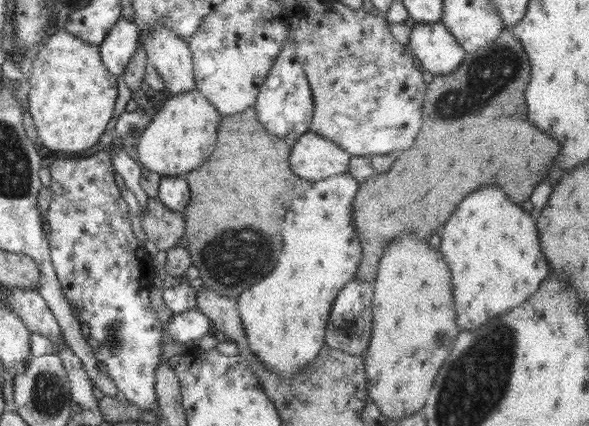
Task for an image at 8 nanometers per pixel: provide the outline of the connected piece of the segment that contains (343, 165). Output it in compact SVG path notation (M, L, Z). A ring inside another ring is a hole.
M307 131L294 141L290 152L292 172L306 181L320 181L347 173L351 155L335 142Z

